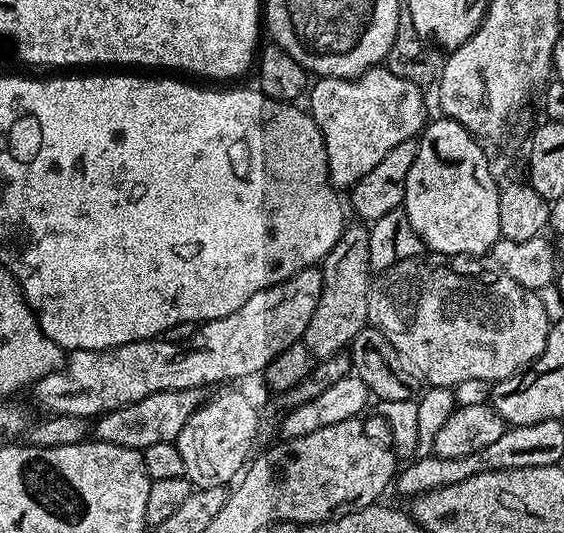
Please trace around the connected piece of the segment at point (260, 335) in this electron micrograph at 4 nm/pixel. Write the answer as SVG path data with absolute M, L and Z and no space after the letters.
M318 268L303 269L294 273L288 281L277 283L265 291L257 291L245 307L237 307L233 315L225 315L216 321L202 322L188 341L174 345L162 339L134 341L128 345L118 345L112 349L77 349L66 358L65 367L58 373L50 373L36 381L33 386L35 397L47 408L48 414L64 413L88 419L132 405L161 391L174 389L203 389L218 381L235 383L238 377L262 374L267 365L277 355L281 355L290 345L302 342L303 333L313 319L313 311L323 290L323 275Z

